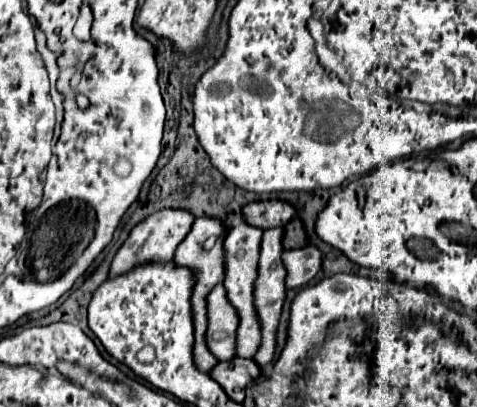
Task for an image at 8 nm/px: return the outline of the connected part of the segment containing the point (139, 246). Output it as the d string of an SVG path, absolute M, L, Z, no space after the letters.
M163 209L163 211L157 211L157 213L149 215L145 221L137 223L133 227L129 239L117 251L117 255L115 255L113 263L111 263L109 279L111 277L119 277L123 273L129 273L131 269L135 269L135 265L167 263L167 261L171 261L177 245L185 239L185 235L191 229L193 221L195 221L195 217L191 213L187 213L187 211L181 211L181 209Z

